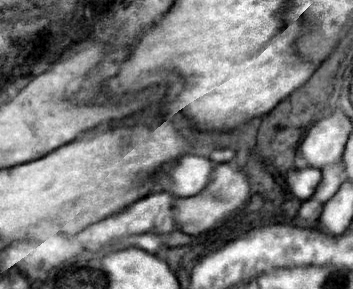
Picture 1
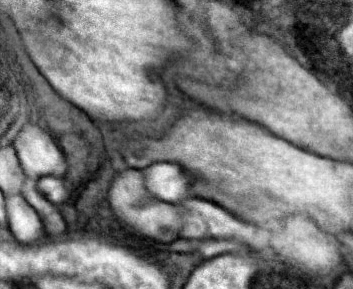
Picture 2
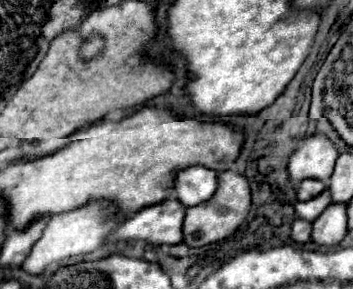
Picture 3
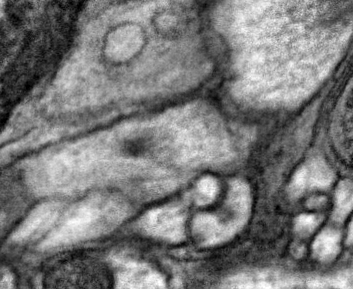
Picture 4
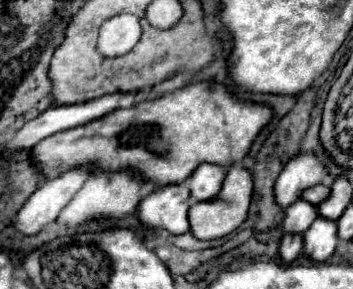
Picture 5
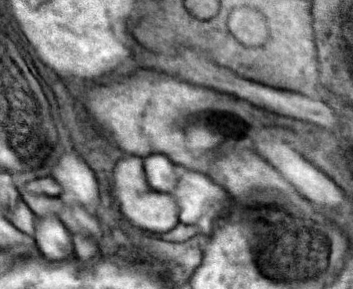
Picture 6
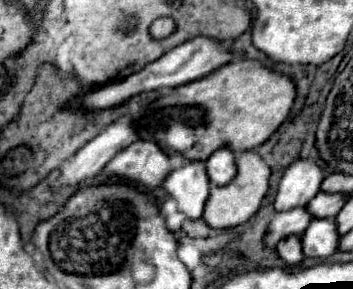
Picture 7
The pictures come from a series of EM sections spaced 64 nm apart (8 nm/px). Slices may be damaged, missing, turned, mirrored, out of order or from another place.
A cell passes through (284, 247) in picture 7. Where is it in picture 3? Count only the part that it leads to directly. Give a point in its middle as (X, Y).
(302, 231)

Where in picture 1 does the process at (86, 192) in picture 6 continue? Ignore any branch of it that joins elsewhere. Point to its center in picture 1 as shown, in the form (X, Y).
(324, 145)

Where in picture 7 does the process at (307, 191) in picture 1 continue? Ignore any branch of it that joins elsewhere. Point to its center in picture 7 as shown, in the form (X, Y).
(337, 183)

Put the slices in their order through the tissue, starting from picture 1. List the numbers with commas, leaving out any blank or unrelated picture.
1, 2, 3, 4, 5, 6, 7

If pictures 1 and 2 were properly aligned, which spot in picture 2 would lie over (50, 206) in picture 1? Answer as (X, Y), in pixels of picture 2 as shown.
(294, 200)

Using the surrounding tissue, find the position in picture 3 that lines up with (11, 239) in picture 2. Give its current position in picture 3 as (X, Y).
(347, 238)

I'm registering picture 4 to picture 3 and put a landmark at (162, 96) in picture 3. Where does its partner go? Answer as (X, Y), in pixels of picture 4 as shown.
(190, 96)

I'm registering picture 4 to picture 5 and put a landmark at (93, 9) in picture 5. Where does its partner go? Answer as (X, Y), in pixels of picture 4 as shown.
(99, 17)

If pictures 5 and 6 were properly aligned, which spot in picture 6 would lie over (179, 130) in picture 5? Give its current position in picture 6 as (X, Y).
(190, 121)

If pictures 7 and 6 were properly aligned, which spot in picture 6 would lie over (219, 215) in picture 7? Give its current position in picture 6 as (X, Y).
(159, 220)

